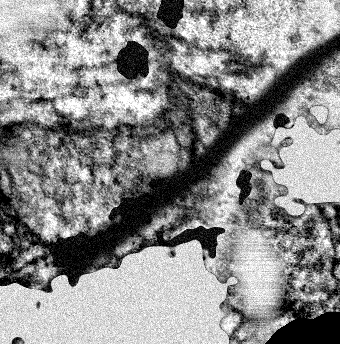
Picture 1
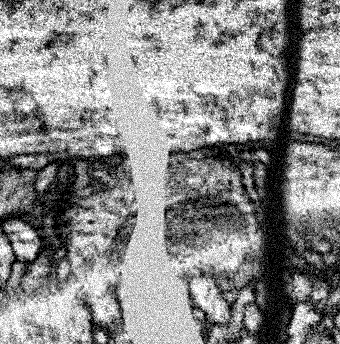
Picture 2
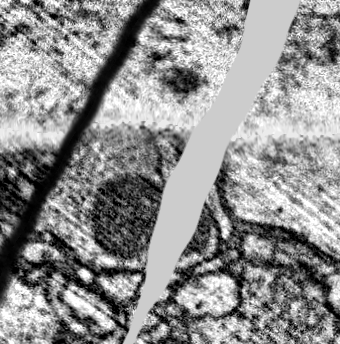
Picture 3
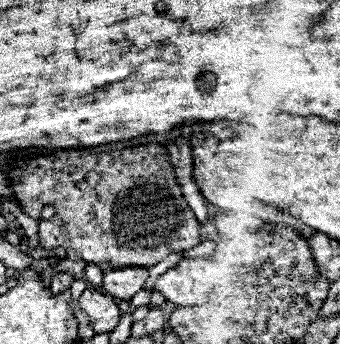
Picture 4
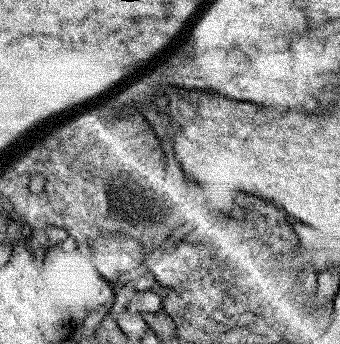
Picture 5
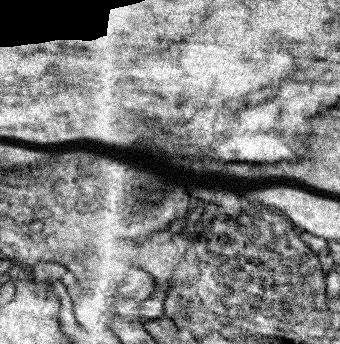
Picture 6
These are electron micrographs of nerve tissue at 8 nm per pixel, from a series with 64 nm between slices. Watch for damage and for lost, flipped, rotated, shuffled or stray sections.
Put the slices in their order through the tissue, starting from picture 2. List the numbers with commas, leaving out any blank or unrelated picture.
2, 3, 4, 5, 6, 1

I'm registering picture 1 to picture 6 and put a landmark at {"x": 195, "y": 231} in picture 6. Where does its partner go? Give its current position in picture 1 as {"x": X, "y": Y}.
{"x": 193, "y": 207}

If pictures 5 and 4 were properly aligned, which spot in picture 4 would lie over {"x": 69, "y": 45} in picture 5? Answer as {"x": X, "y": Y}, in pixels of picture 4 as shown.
{"x": 61, "y": 43}

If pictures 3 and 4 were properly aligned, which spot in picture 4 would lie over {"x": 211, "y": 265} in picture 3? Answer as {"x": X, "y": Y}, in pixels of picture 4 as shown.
{"x": 192, "y": 255}

